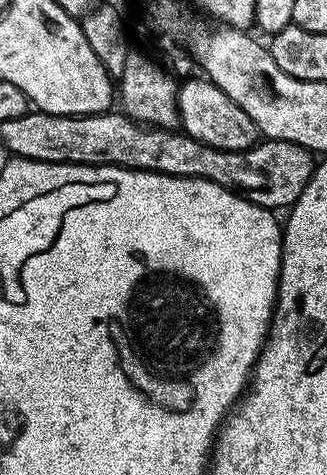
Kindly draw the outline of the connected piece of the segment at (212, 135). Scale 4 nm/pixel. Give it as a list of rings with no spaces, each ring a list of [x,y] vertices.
[[[203,76],[179,83],[176,92],[176,109],[183,133],[207,146],[238,152],[249,150],[258,141],[254,120],[250,120],[250,116],[246,116],[246,112],[242,112],[242,108],[238,108],[238,104],[234,104],[234,100],[226,96],[226,92],[222,92],[222,88],[218,88]]]

